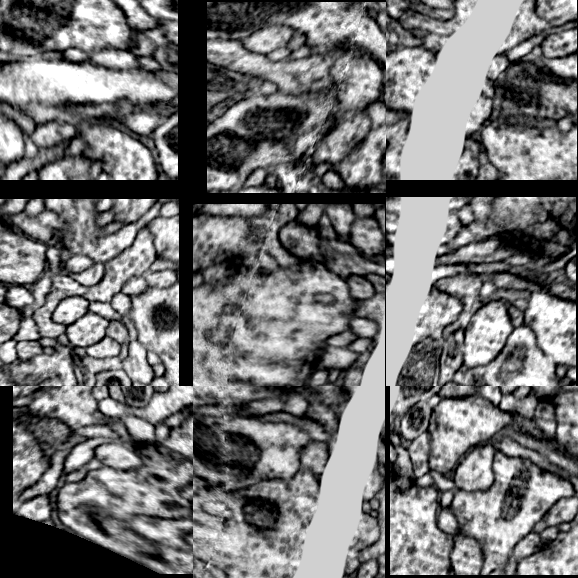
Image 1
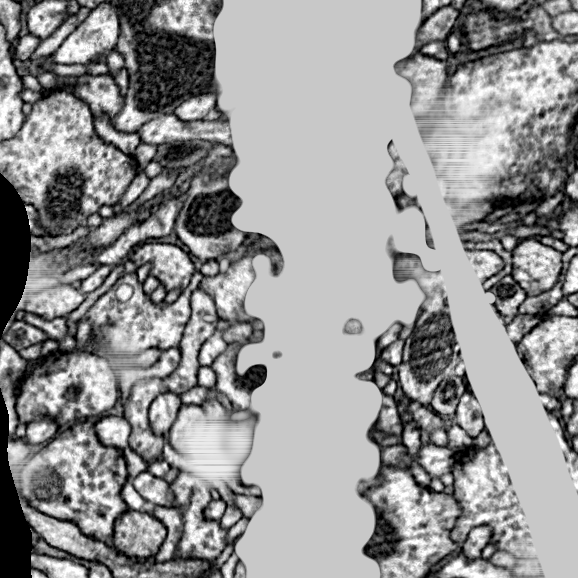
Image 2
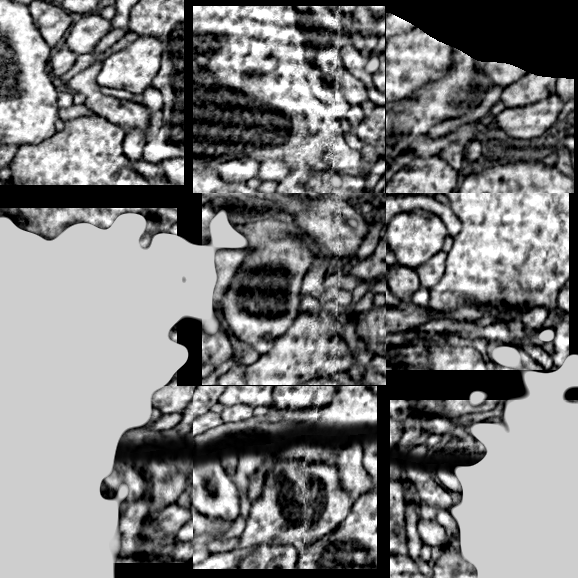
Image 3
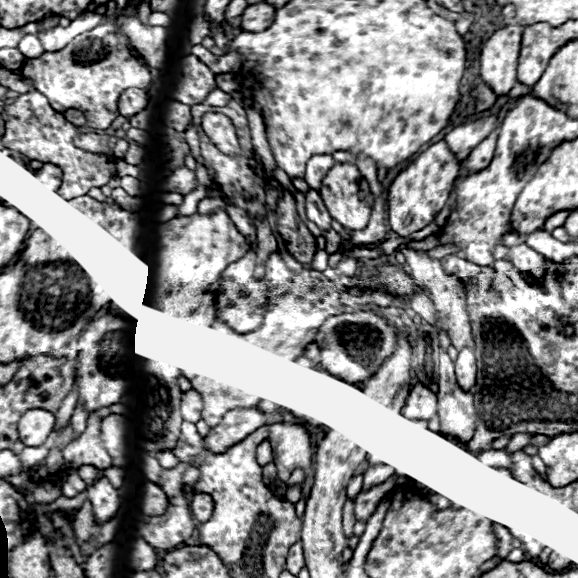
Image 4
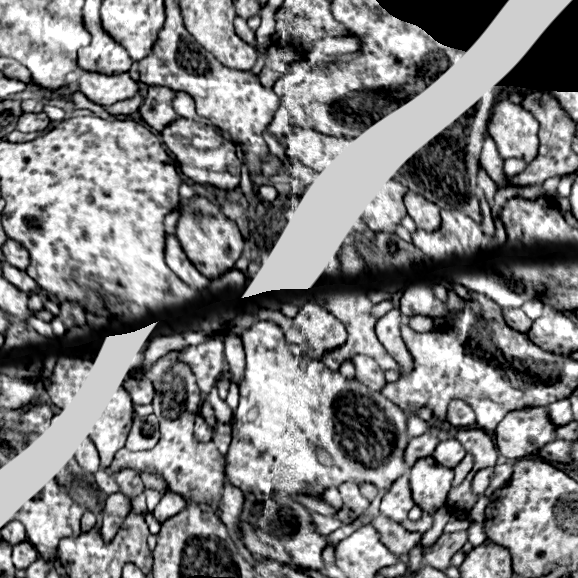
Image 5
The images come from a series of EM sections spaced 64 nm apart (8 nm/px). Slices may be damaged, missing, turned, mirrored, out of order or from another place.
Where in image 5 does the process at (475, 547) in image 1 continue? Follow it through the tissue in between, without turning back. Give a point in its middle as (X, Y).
(35, 575)

